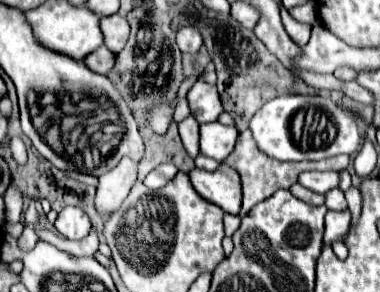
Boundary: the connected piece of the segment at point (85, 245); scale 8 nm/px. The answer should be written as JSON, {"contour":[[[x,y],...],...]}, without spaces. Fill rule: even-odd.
{"contour":[[[46,229],[36,231],[36,234],[40,240],[49,242],[58,249],[68,251],[68,253],[72,253],[76,257],[94,257],[98,253],[98,235],[94,233],[94,229],[82,241],[64,239],[60,235]]]}

